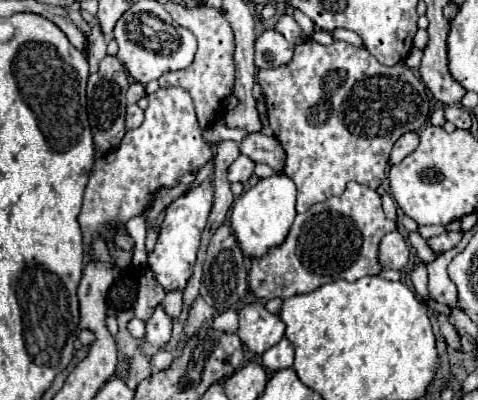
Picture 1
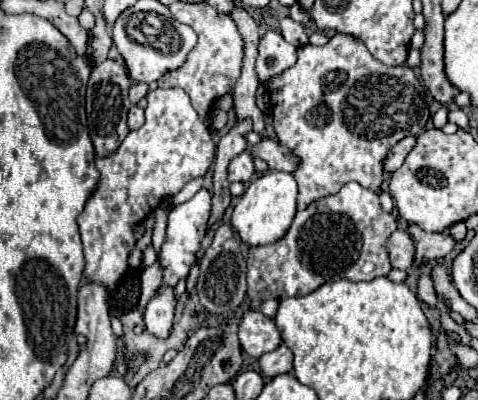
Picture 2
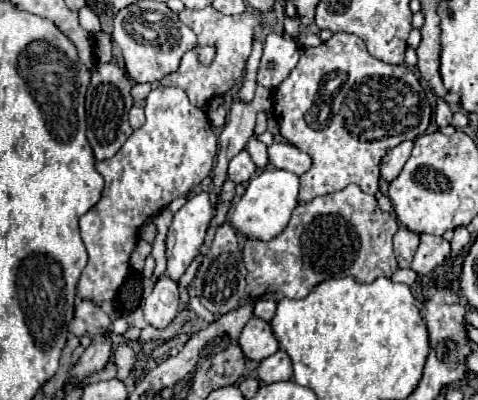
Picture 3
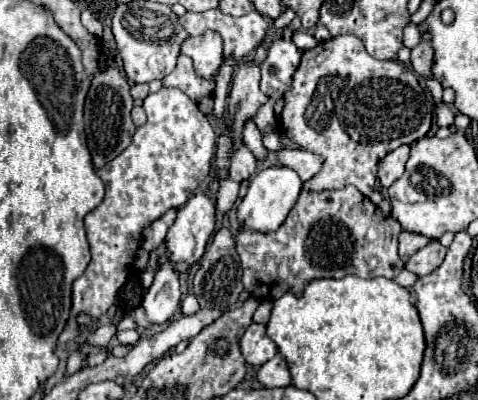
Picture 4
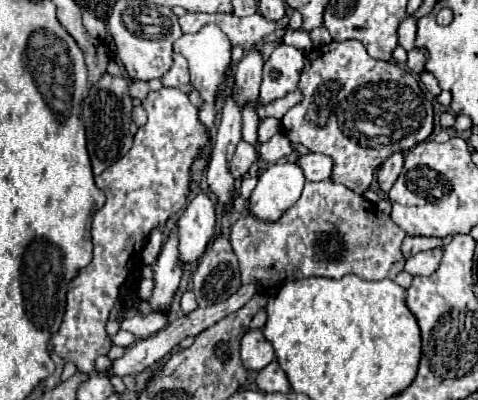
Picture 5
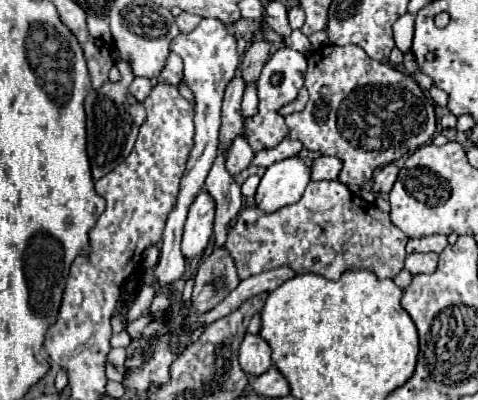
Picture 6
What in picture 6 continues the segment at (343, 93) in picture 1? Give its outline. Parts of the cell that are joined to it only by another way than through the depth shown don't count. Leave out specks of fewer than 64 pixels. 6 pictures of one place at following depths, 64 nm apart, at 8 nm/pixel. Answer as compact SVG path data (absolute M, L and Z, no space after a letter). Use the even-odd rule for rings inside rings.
M324 46L312 50L308 54L308 70L304 74L304 88L310 94L310 100L302 112L286 116L288 136L292 140L302 142L312 152L322 152L326 156L336 156L342 160L342 170L338 180L346 184L352 192L360 192L360 188L372 180L372 172L392 160L402 158L410 150L426 144L436 130L434 118L434 102L426 98L416 80L400 70L396 70L388 62L372 60L360 46ZM354 134L354 144L342 136Z

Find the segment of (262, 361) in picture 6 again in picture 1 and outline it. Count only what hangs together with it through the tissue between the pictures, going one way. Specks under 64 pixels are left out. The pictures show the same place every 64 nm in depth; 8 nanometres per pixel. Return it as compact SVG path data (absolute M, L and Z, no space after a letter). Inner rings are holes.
M252 302L240 310L240 340L256 354L264 354L284 336L284 322L278 314L268 312L262 304Z

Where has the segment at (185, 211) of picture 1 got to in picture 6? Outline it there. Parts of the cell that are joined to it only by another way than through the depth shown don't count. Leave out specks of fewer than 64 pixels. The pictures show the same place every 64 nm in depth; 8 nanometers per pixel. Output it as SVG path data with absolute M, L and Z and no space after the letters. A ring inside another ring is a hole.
M202 190L188 208L188 218L182 236L184 258L202 256L212 236L212 224L214 224L214 200L206 190Z

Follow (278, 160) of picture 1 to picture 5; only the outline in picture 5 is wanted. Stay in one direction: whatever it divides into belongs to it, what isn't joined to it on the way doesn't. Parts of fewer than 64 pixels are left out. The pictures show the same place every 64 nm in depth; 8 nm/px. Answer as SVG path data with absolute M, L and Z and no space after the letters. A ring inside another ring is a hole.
M304 154L296 158L296 164L302 168L306 182L320 182L320 180L328 180L330 172L332 172L332 160L324 154Z

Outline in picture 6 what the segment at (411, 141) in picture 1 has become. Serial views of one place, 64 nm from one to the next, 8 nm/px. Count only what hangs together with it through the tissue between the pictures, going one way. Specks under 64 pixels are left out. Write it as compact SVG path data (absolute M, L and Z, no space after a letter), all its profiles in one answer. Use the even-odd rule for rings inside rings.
M392 162L392 164L386 164L384 168L380 168L374 176L374 184L372 184L372 190L378 192L378 194L388 194L396 182L396 176L398 176L400 168Z

